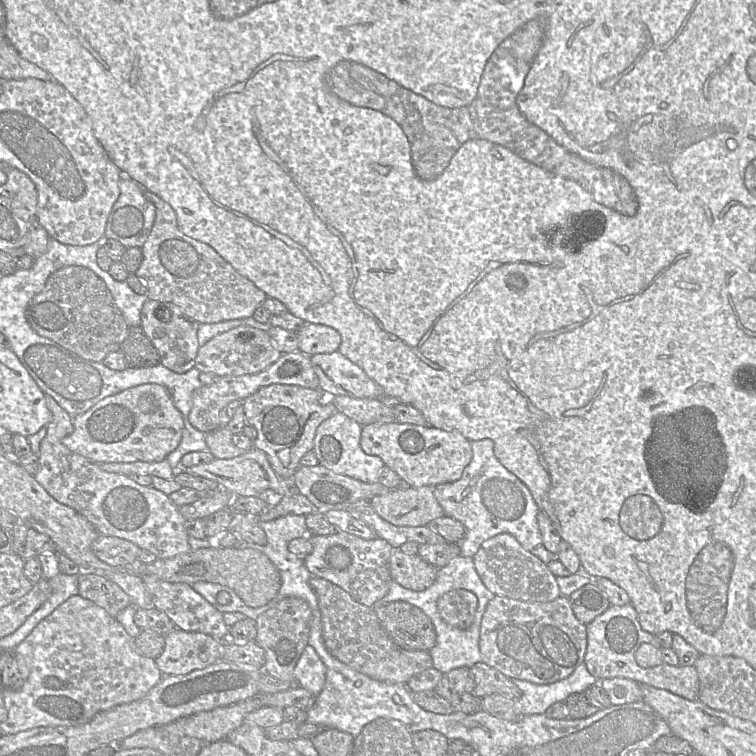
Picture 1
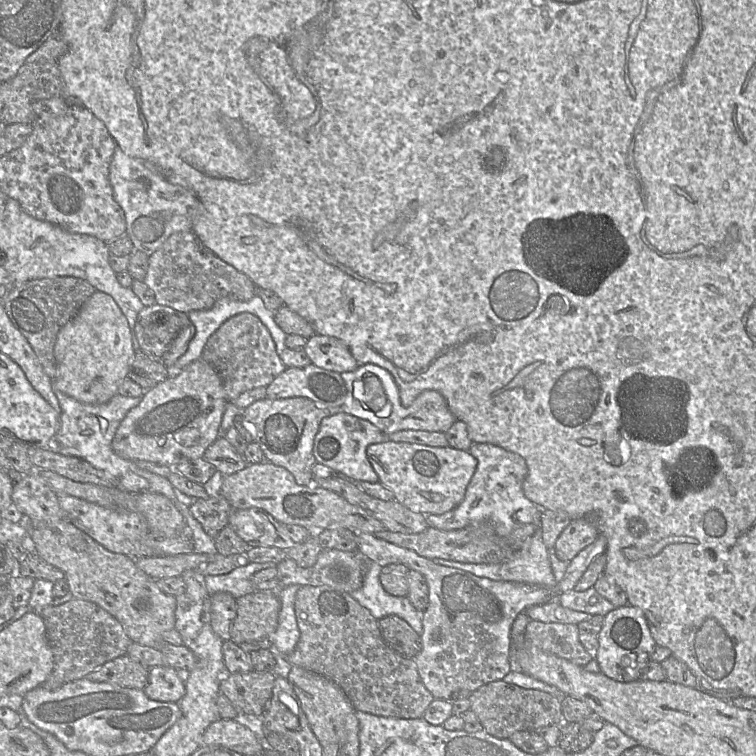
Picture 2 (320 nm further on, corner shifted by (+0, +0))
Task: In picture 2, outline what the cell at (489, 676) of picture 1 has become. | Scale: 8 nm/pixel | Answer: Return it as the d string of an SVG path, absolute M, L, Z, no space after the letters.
M504 680L487 683L469 695L470 710L489 735L509 739L517 731L537 731L551 725L562 725L560 701L544 691L521 688Z

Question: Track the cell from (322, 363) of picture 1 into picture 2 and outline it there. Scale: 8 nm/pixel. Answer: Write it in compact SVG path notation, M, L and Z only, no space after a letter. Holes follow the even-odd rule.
M376 364L359 365L356 370L351 372L343 372L340 373L340 375L347 388L346 398L342 407L340 408L340 411L369 421L386 435L401 430L423 430L431 432L443 432L445 434L445 432L457 420L448 408L445 398L435 390L425 390L416 397L412 404L409 406L403 406L399 397L399 388L394 378L386 369ZM366 373L372 373L380 379L387 396L387 402L389 401L392 406L391 413L388 417L377 416L374 412L366 407L364 402L362 404L360 401L354 398L354 383L361 380Z

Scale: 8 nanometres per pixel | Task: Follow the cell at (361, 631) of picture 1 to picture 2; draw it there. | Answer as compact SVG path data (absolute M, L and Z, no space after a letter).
M300 586L295 596L295 615L300 638L294 650L285 655L292 666L332 680L345 692L355 710L399 719L423 717L435 698L424 686L414 660L401 656L385 644L379 631L378 620L350 594L330 586Z

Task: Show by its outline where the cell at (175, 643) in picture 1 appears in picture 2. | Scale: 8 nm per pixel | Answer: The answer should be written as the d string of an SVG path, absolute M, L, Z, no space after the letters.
M169 665L153 667L143 690L151 700L178 703L186 693L184 675Z

